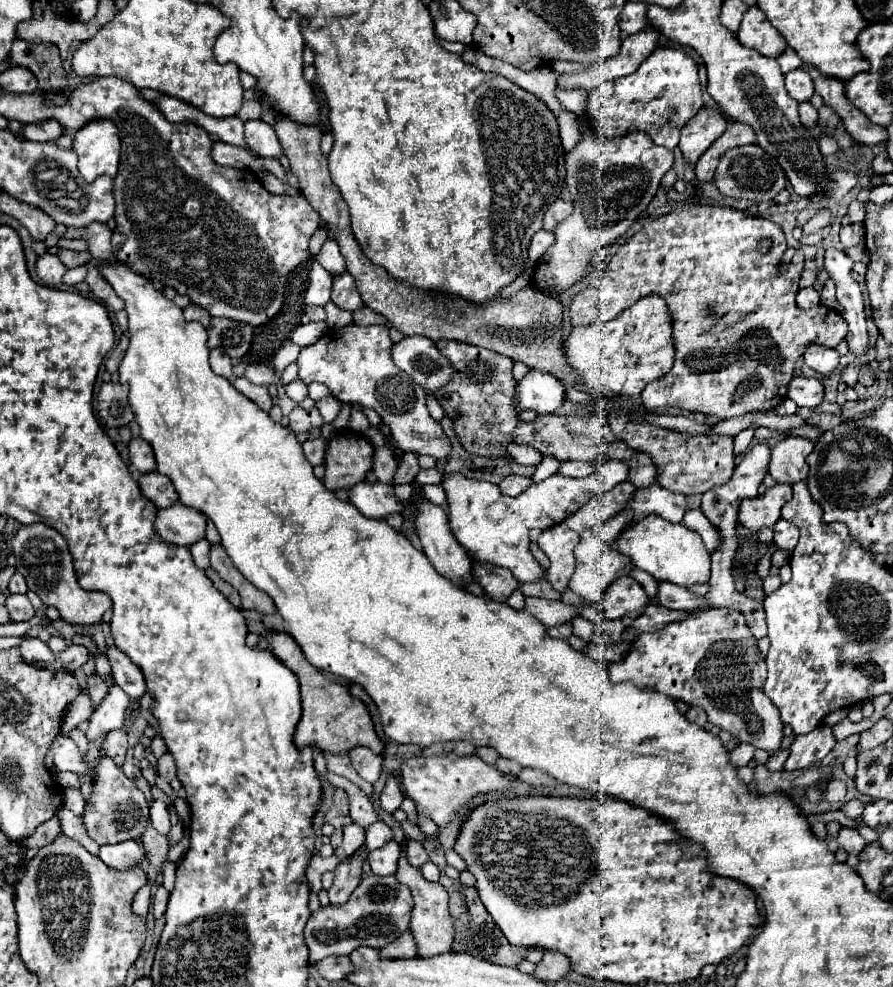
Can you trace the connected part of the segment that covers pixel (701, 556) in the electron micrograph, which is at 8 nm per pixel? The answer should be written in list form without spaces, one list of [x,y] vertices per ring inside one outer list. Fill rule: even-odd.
[[[649,514],[637,522],[631,522],[613,542],[613,550],[625,554],[633,564],[649,572],[657,582],[673,582],[677,586],[691,586],[709,580],[709,554],[701,542],[701,536],[687,526],[671,524],[657,514]]]

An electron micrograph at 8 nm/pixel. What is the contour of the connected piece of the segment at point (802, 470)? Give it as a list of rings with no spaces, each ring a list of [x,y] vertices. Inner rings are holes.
[[[787,436],[779,444],[771,448],[771,462],[769,462],[769,474],[775,482],[781,484],[797,484],[807,478],[809,464],[807,456],[815,444],[809,438],[801,436]]]

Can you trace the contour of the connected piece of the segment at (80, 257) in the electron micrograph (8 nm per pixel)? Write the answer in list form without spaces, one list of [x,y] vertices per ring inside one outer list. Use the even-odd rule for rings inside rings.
[[[59,248],[57,256],[63,260],[63,264],[67,268],[75,268],[79,264],[85,264],[91,260],[91,254],[89,252],[75,252],[75,250],[69,250],[69,248]]]

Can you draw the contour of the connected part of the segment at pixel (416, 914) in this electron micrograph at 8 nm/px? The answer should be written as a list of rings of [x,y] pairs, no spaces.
[[[405,842],[401,844],[401,858],[399,858],[399,866],[395,872],[395,878],[399,884],[407,886],[413,894],[413,910],[411,910],[411,932],[415,936],[417,942],[417,956],[435,956],[435,954],[443,954],[451,950],[453,944],[453,924],[447,912],[447,892],[441,884],[437,882],[429,882],[423,878],[421,870],[411,866],[407,862],[407,850],[405,850]]]

